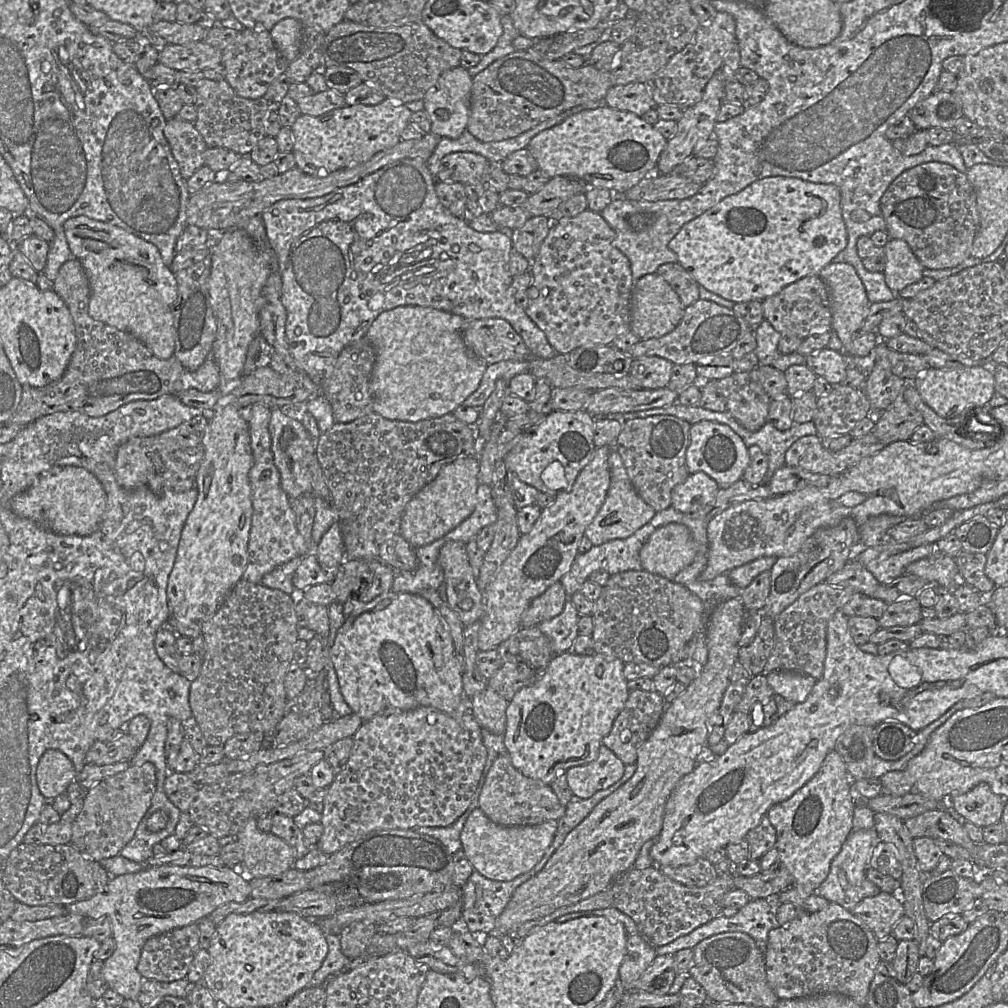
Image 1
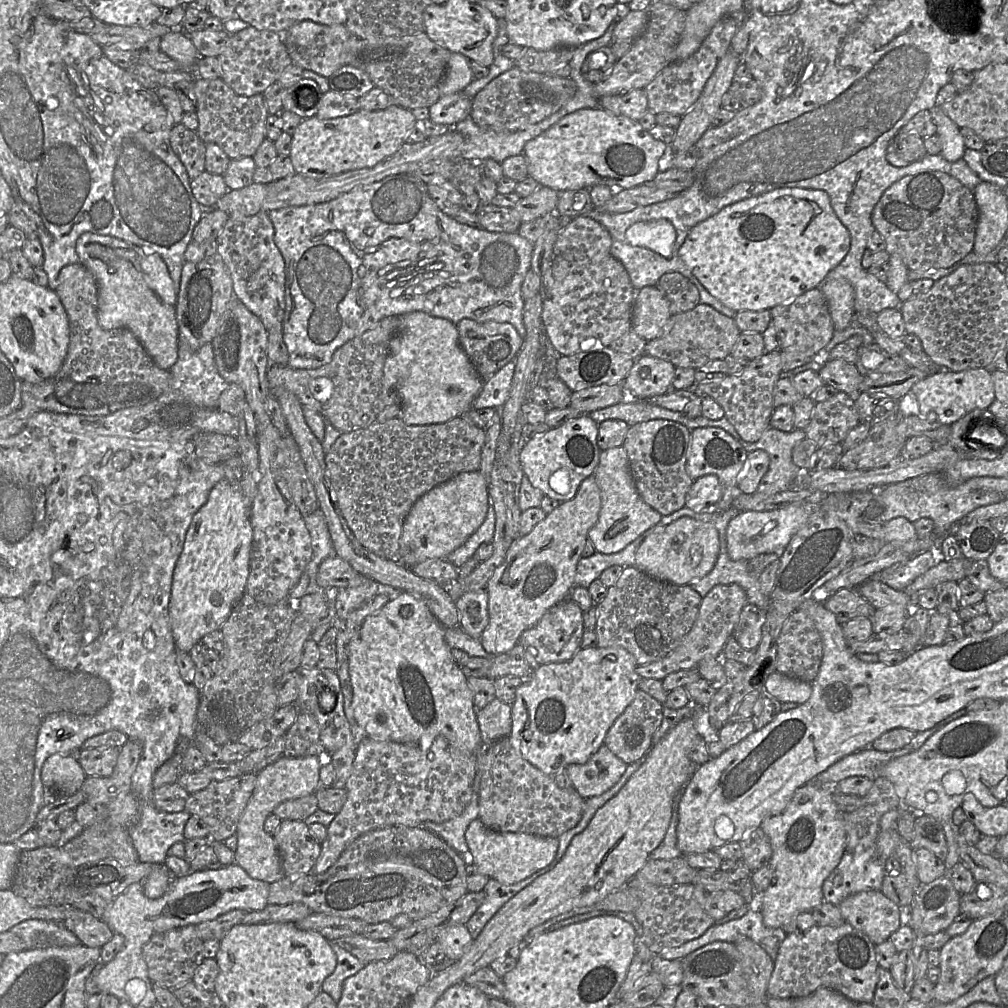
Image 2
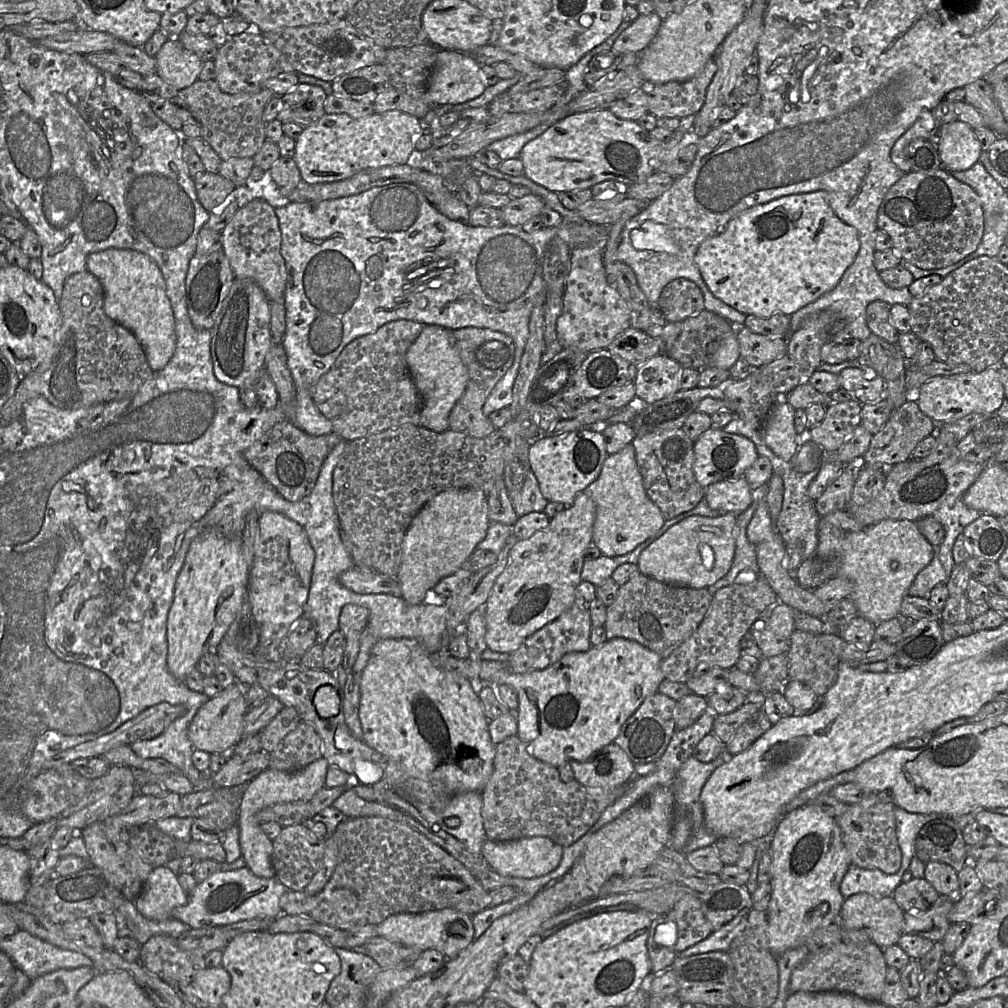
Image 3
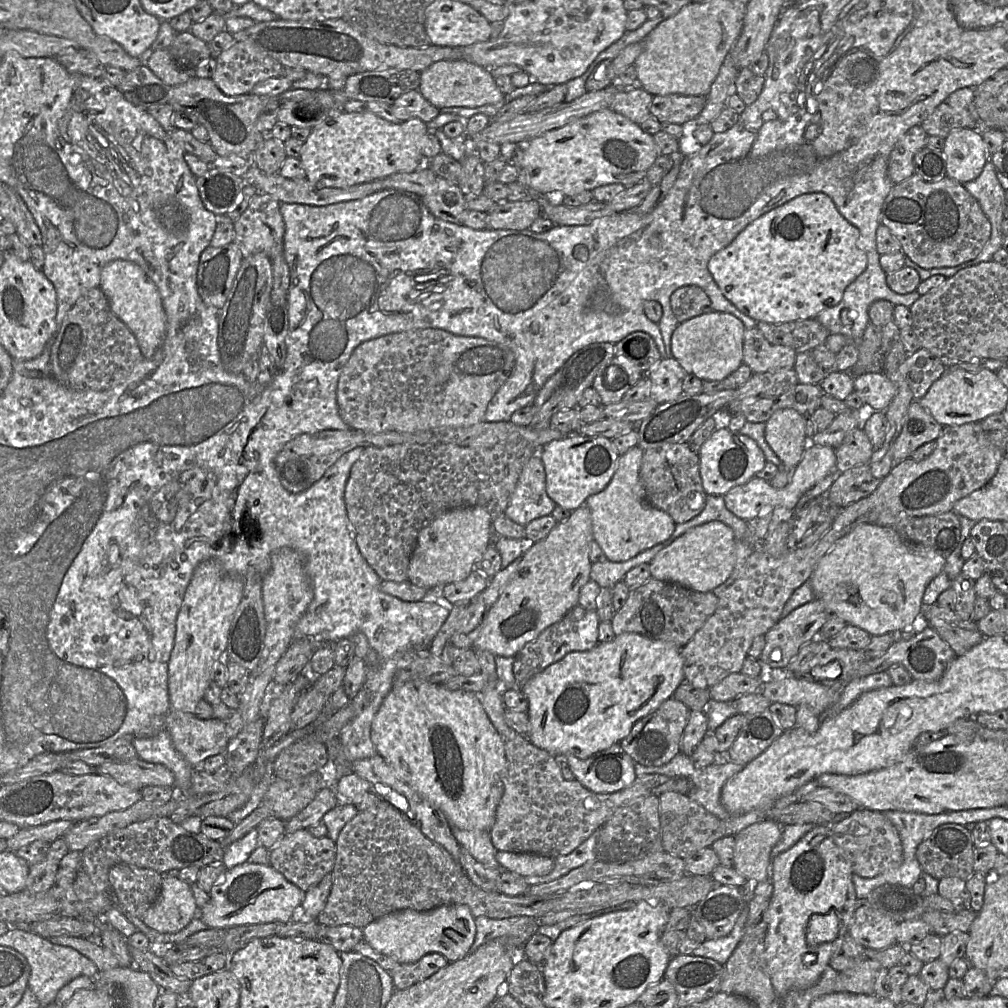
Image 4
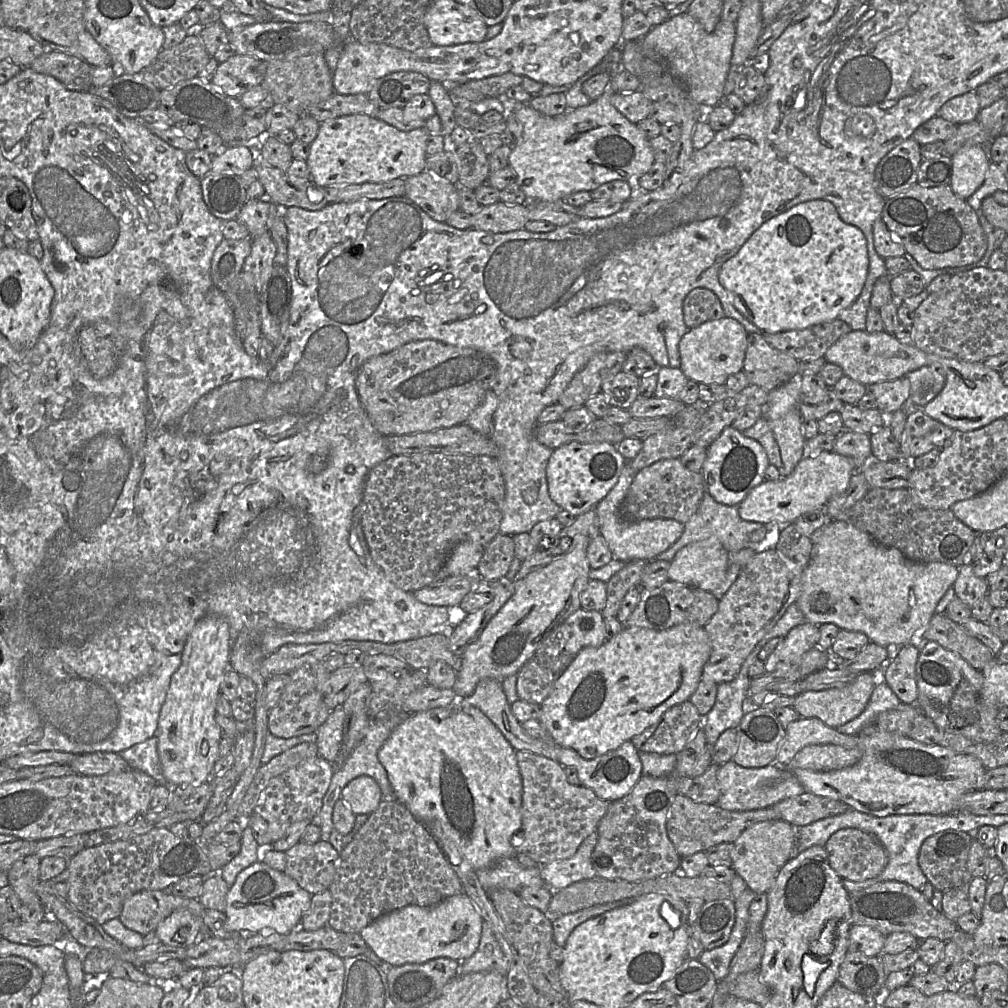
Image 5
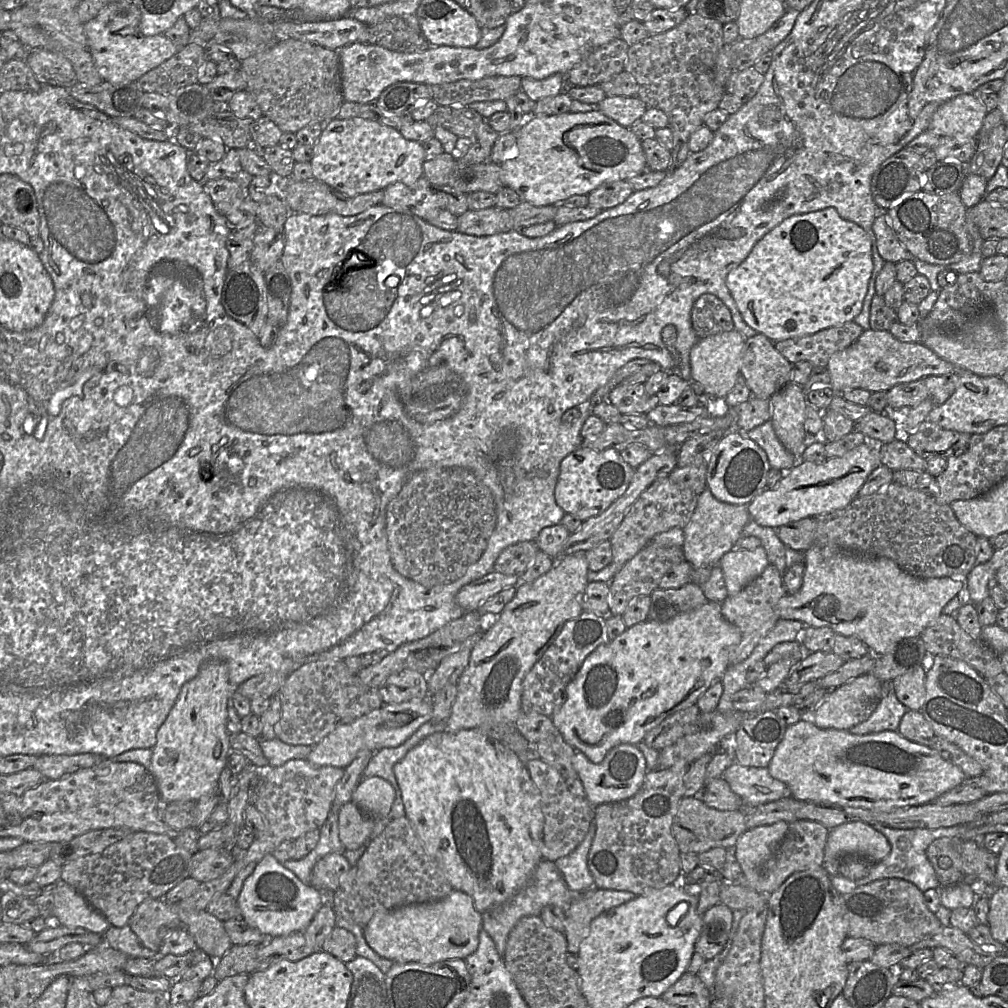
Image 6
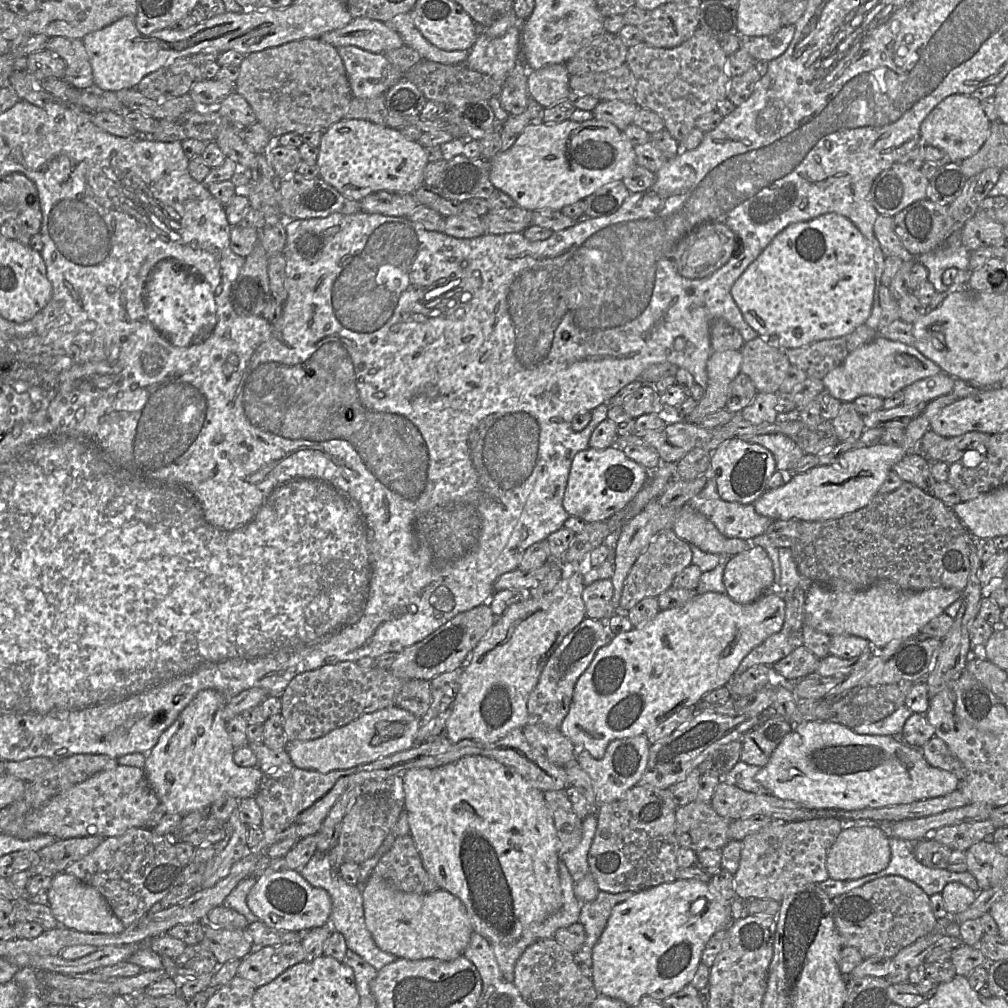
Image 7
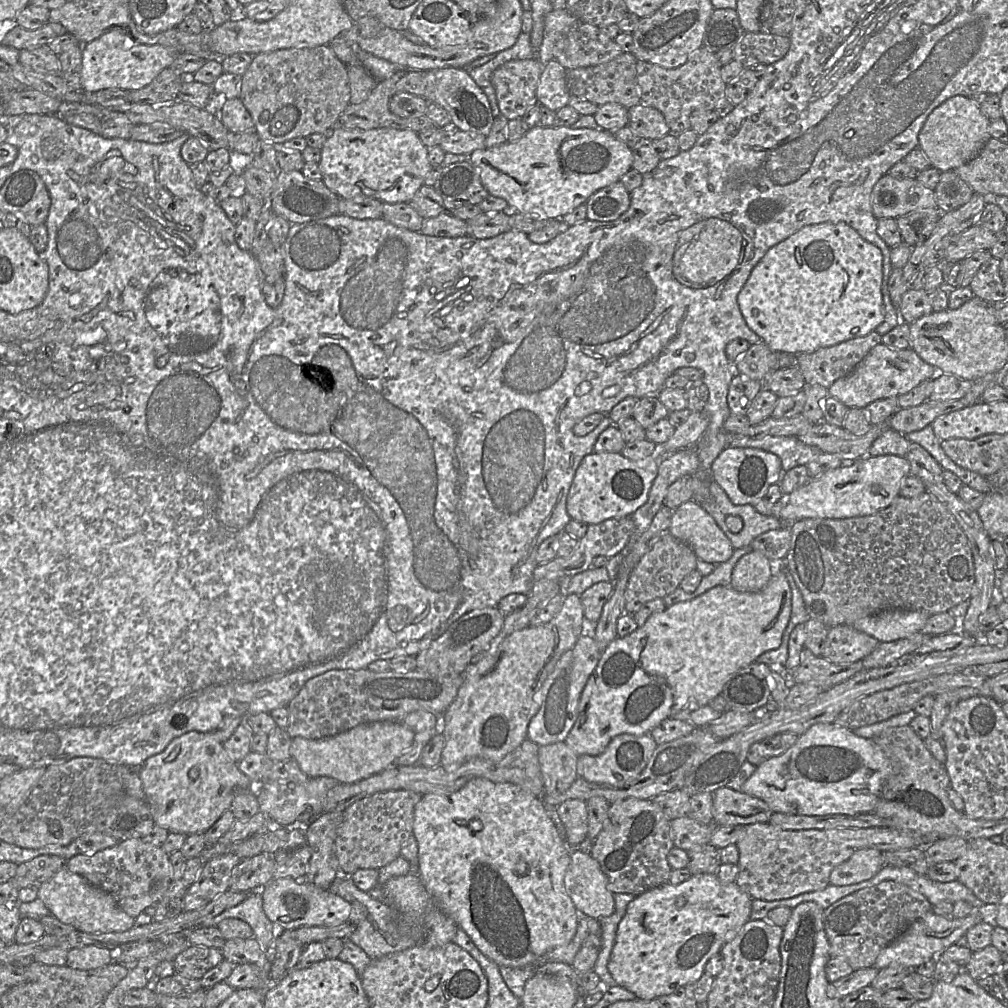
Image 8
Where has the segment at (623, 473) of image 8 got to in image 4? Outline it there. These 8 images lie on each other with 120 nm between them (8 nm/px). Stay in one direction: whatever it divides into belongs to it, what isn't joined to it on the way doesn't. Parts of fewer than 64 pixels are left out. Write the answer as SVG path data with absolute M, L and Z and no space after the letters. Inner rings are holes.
M712 311L680 323L671 337L672 357L702 381L723 380L743 363L745 326L729 313ZM570 435L554 440L539 449L546 475L547 495L562 508L574 511L586 504L586 499L604 490L610 483L620 455L607 437Z

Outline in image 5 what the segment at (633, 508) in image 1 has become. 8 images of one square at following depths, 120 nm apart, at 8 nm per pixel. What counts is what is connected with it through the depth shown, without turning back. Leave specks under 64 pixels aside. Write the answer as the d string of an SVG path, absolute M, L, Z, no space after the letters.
M627 461L619 479L610 492L595 506L600 535L605 538L612 552L612 559L623 562L653 558L670 548L682 535L684 524L673 519L647 519L629 521L622 516L622 504L631 487L636 472Z

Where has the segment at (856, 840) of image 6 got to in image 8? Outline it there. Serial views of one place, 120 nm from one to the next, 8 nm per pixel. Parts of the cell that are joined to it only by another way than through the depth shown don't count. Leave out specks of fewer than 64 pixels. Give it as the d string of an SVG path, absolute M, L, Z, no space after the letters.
M874 848L855 851L851 857L833 868L829 883L847 886L871 879L883 867L883 852Z

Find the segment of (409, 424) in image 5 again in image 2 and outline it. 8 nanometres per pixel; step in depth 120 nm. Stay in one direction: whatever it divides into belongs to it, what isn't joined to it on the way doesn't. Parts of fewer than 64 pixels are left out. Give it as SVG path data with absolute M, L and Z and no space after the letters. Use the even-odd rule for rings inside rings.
M388 316L381 319L373 328L339 347L333 353L329 363L316 369L295 369L288 365L271 364L266 373L269 393L273 395L277 388L284 388L292 392L302 405L317 411L324 417L325 421L329 421L341 433L399 418L401 411L400 398L393 389L385 384L383 377L383 368L389 353L390 340L399 326L400 318L398 316ZM465 318L456 325L459 343L483 381L488 380L504 365L515 359L523 345L524 339L510 323L477 322Z

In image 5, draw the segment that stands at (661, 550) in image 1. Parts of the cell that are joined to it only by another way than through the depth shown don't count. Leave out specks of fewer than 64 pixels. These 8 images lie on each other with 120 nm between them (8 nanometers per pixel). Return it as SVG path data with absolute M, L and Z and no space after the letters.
M716 537L690 543L670 563L670 581L711 592L724 580L729 552Z

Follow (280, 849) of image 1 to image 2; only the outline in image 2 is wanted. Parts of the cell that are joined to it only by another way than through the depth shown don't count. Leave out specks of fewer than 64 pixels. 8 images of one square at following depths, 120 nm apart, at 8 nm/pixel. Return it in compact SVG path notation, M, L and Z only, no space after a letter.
M315 755L301 758L280 757L257 774L253 793L239 820L235 833L237 837L235 863L251 878L271 884L285 876L273 836L268 835L263 830L264 822L280 803L315 793L320 787L319 770L323 762L322 756Z

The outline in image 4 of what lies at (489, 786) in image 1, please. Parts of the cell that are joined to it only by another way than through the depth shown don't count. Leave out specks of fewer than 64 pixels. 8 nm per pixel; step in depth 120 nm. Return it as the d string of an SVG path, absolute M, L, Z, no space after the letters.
M517 735L513 740L505 741L504 750L507 761L504 791L496 809L494 824L489 830L492 844L497 851L533 853L552 858L568 855L619 810L648 796L659 796L664 792L687 795L693 787L691 781L684 777L648 774L636 777L630 786L620 791L594 793L576 779L565 780L555 757L533 745L525 735Z

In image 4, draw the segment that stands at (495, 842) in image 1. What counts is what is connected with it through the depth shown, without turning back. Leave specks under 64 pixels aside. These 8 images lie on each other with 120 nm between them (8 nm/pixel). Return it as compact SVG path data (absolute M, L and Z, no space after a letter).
M497 851L500 867L520 876L544 876L554 868L555 858L533 853Z

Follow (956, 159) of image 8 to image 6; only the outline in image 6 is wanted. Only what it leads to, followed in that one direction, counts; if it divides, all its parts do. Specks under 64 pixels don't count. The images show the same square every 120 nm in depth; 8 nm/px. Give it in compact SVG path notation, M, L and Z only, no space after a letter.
M960 94L937 108L931 118L929 130L940 137L978 139L987 113L976 95Z

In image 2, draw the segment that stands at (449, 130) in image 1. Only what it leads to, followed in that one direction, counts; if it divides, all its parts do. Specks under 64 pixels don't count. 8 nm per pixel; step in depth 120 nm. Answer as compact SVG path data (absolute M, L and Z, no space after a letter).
M463 91L449 95L442 95L429 109L429 118L436 124L454 127L458 122L470 116L473 98L469 98Z

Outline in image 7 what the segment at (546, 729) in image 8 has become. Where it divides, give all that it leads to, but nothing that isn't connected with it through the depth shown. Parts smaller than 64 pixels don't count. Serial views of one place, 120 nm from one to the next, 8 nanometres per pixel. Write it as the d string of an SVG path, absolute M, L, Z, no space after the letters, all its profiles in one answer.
M588 617L568 633L547 660L539 680L529 695L527 702L528 724L540 724L559 728L566 717L573 697L574 687L579 677L587 669L596 652L611 641L607 622Z

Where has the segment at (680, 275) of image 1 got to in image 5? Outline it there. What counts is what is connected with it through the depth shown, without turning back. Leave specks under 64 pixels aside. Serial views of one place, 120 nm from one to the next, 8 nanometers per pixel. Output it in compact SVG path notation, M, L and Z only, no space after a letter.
M695 288L683 301L683 318L689 329L724 318L725 313L717 295L708 288Z

